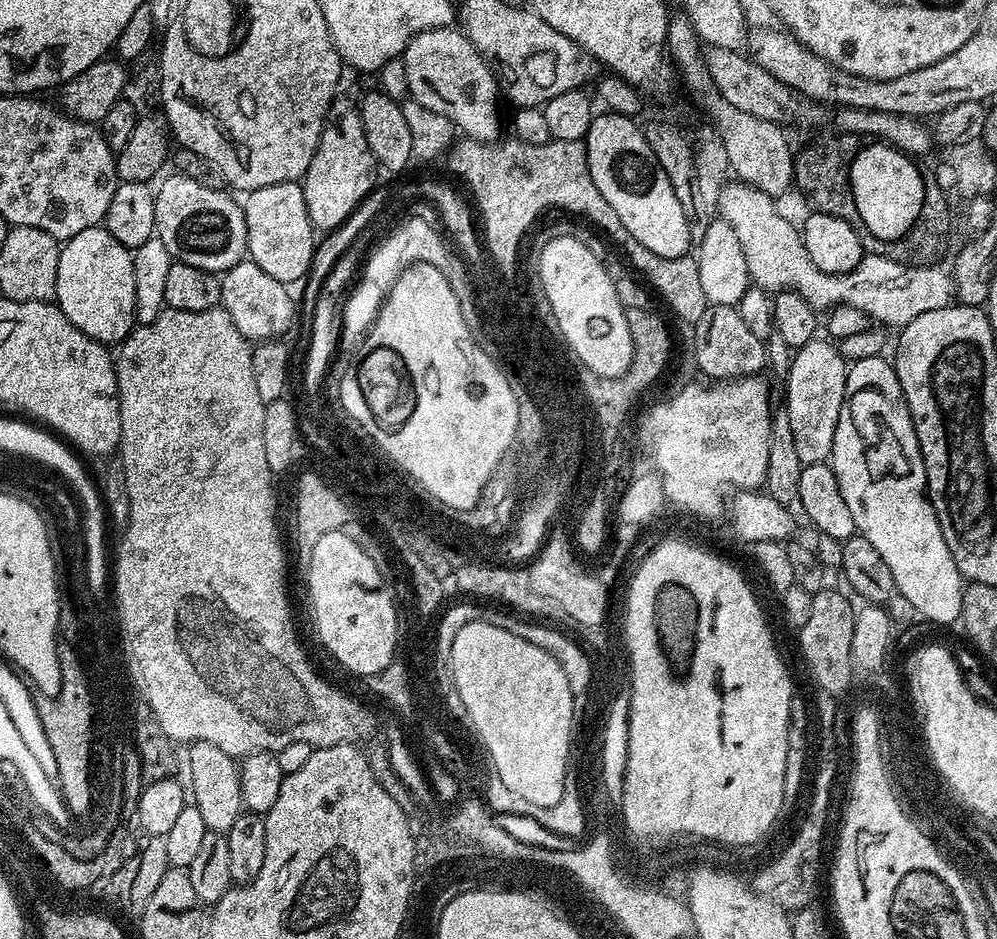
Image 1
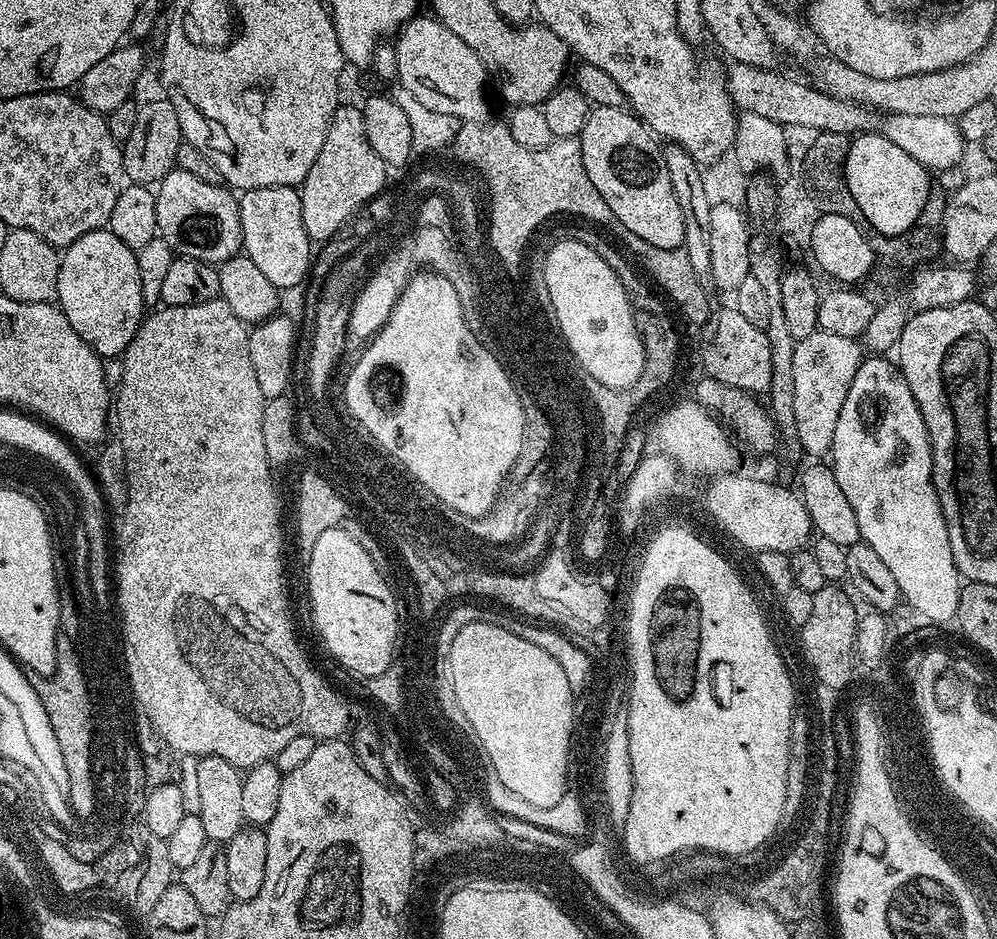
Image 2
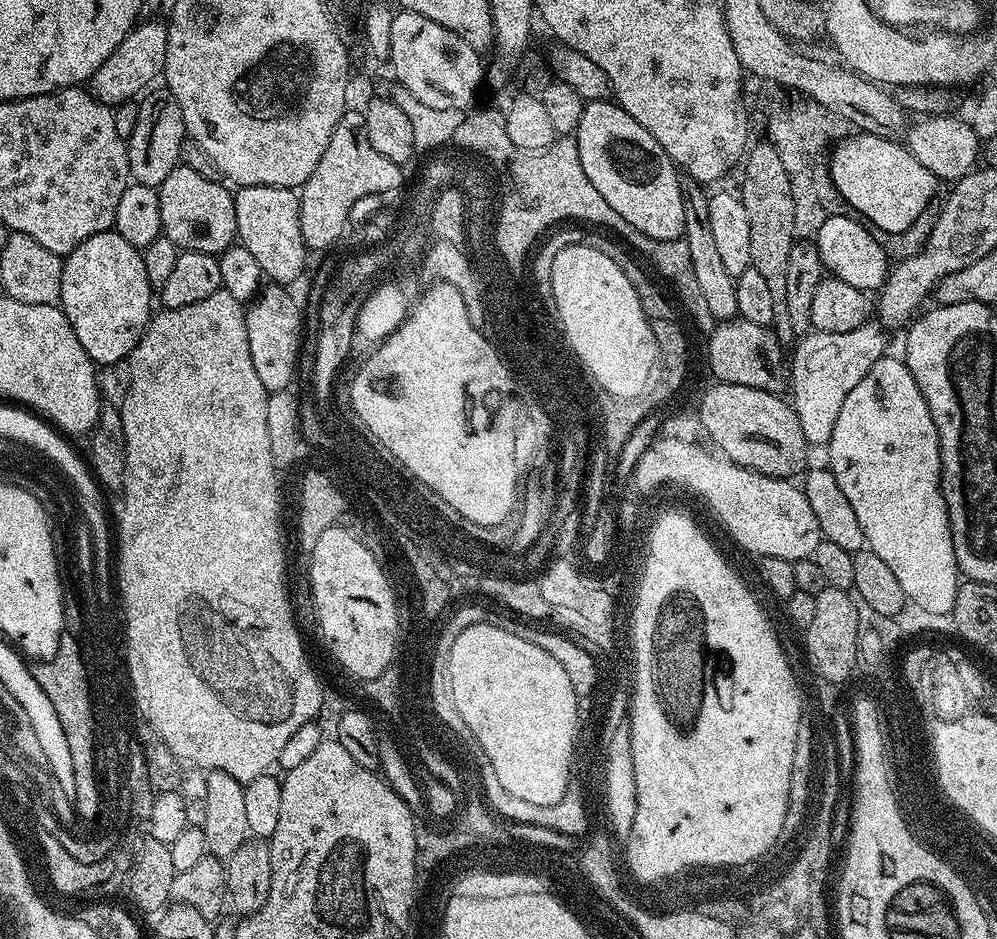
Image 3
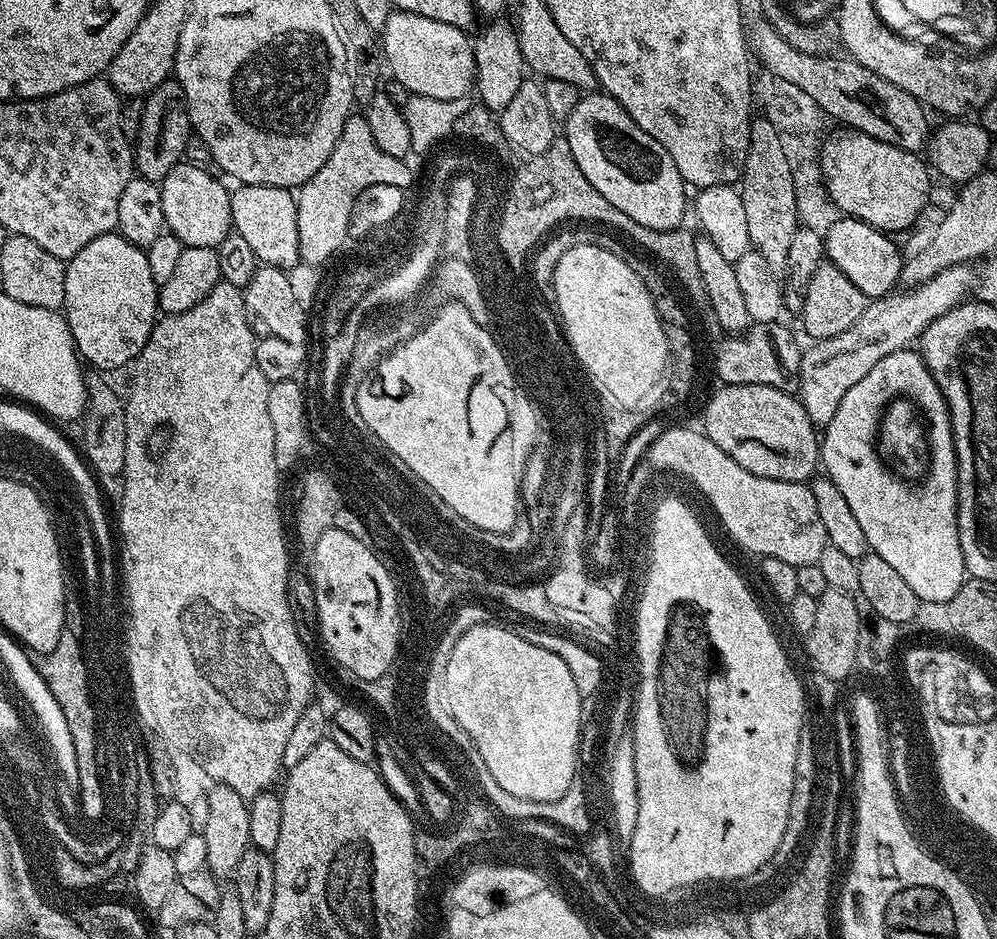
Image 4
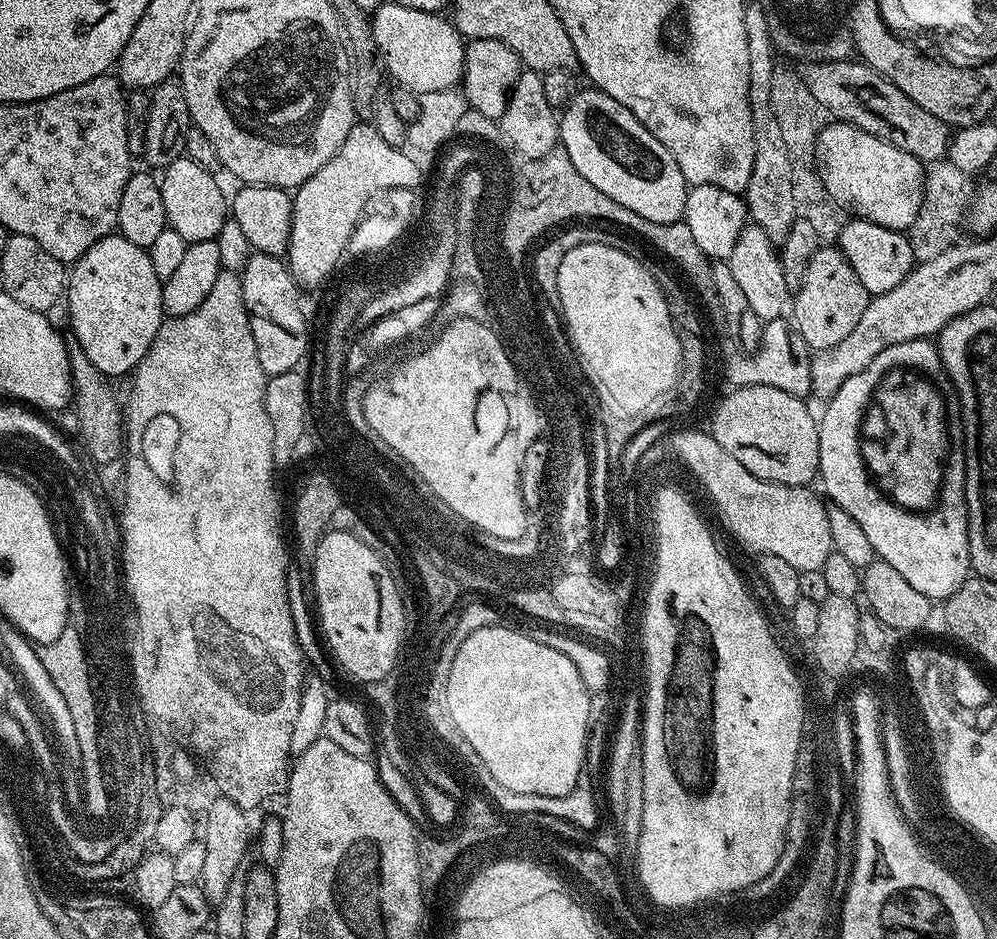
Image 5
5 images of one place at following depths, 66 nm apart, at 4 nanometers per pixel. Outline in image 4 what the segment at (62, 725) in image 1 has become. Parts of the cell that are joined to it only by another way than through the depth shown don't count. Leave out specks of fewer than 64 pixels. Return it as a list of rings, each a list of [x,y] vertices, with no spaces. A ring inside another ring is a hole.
[[[60,636],[58,646],[36,660],[36,668],[42,674],[46,686],[50,686],[50,694],[54,694],[58,706],[62,706],[62,714],[66,714],[70,739],[76,740],[76,756],[80,756],[78,774],[84,784],[84,808],[88,808],[88,816],[96,816],[96,812],[100,812],[100,784],[96,784],[96,764],[92,764],[92,708],[88,708],[88,696],[84,696],[84,668],[80,668],[80,652],[76,652],[76,640]]]

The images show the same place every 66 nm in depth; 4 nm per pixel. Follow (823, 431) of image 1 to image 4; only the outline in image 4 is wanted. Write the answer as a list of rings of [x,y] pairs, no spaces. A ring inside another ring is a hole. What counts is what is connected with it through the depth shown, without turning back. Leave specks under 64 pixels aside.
[[[971,263],[951,264],[925,284],[893,291],[878,300],[868,300],[864,311],[848,330],[843,330],[836,337],[809,343],[809,348],[805,347],[800,357],[798,399],[810,422],[817,426],[828,424],[842,403],[846,390],[850,390],[850,386],[856,385],[861,378],[866,378],[866,374],[870,374],[870,370],[874,370],[886,354],[903,352],[911,345],[908,344],[911,340],[912,343],[919,341],[934,318],[942,318],[942,314],[965,303],[975,289],[977,275],[977,269]]]

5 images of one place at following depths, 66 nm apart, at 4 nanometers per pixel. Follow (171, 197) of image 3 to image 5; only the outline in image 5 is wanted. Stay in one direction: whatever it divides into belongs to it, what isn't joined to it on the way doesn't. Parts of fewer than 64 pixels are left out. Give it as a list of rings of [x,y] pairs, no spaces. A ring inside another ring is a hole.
[[[179,158],[168,164],[159,177],[162,190],[162,206],[166,206],[167,227],[178,230],[189,244],[216,239],[224,223],[230,219],[230,204],[224,200],[217,177],[211,172],[202,170],[198,162]]]

